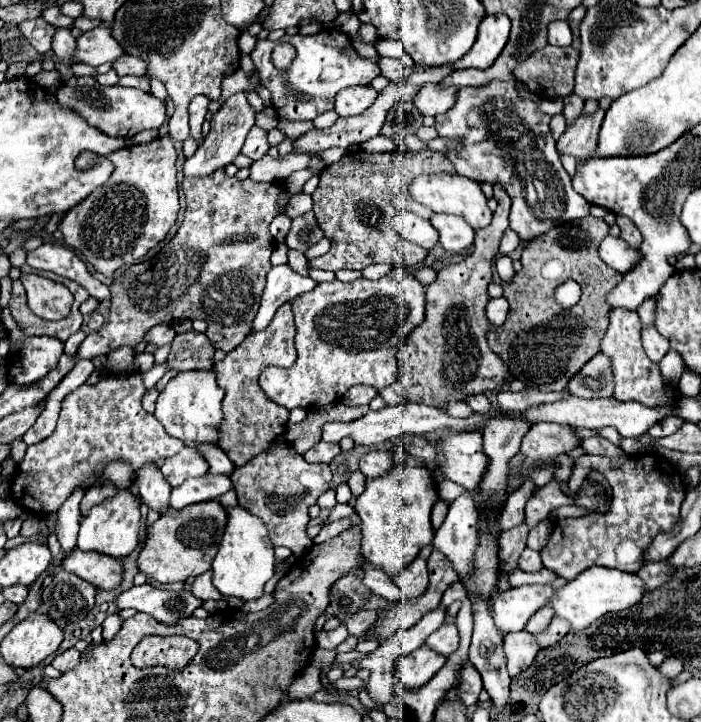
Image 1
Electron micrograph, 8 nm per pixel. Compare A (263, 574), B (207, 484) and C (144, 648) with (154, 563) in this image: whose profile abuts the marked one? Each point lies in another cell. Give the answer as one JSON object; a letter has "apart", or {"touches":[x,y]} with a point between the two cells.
{"A":{"touches":[220,539]},"B":{"touches":[191,504]},"C":"apart"}

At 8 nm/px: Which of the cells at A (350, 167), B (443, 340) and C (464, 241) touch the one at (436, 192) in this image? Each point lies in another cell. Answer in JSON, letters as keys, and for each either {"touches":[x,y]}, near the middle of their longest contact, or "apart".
{"A":{"touches":[427,172]},"B":{"touches":[488,225]},"C":{"touches":[457,215]}}

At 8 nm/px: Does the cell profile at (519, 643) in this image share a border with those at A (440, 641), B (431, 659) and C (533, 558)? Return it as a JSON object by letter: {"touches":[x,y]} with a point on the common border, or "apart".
{"A":"apart","B":"apart","C":"apart"}

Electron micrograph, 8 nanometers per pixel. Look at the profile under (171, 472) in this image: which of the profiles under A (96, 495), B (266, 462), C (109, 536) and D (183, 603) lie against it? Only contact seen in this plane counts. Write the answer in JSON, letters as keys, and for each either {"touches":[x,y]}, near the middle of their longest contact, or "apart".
{"A":"apart","B":"apart","C":"apart","D":"apart"}

